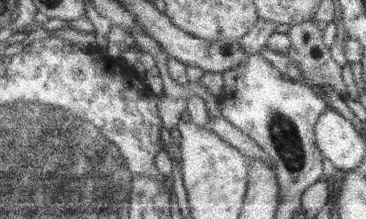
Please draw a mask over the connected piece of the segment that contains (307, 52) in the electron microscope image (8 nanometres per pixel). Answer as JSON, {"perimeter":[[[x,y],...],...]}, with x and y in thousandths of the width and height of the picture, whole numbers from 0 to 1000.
{"perimeter":[[[844,91],[795,114],[787,160],[795,178],[795,210],[776,242],[814,297],[814,315],[825,329],[831,374],[869,420],[883,457],[896,461],[899,493],[904,493],[904,475],[899,447],[883,420],[883,388],[902,388],[940,457],[956,443],[951,429],[951,393],[934,356],[934,311],[904,260],[899,215],[883,187],[883,142],[872,132],[869,100]]]}

